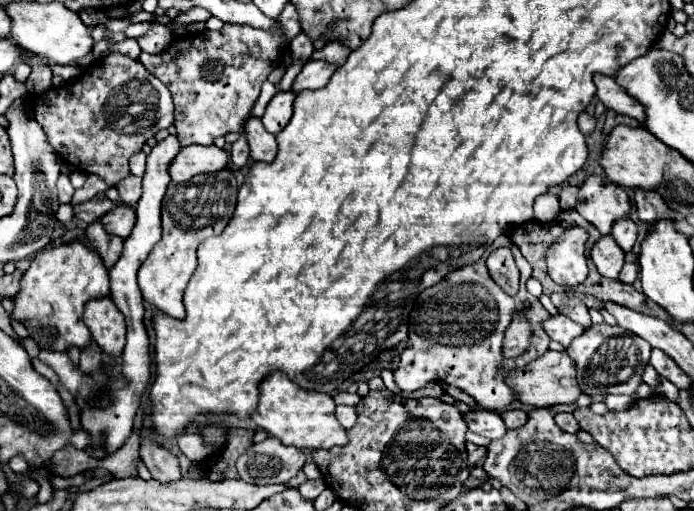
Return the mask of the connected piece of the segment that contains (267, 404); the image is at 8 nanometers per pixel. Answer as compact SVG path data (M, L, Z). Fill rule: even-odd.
M272 372L260 384L260 402L256 412L252 414L252 420L258 428L266 430L270 436L276 436L286 446L298 446L302 450L330 450L334 446L346 446L348 442L346 430L334 416L334 408L336 404L328 394L304 390L294 384L284 372Z

